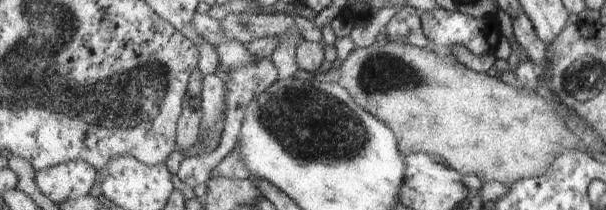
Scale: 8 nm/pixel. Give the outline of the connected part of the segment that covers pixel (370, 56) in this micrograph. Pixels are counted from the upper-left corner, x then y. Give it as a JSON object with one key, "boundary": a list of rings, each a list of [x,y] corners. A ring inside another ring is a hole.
{"boundary":[[[390,42],[387,43],[380,43],[379,44],[371,44],[370,46],[367,46],[365,48],[357,48],[350,53],[350,55],[343,61],[343,65],[340,67],[340,80],[339,82],[345,87],[348,88],[353,96],[355,96],[355,100],[359,102],[361,106],[365,110],[367,110],[368,113],[371,113],[372,115],[375,115],[377,118],[380,118],[386,125],[391,126],[393,130],[395,130],[396,137],[399,138],[399,145],[400,150],[402,151],[402,154],[405,157],[408,157],[408,155],[412,155],[412,153],[427,153],[432,155],[438,155],[438,157],[441,157],[448,163],[452,168],[456,169],[456,171],[459,171],[460,173],[464,175],[476,175],[482,182],[488,182],[488,181],[499,181],[501,184],[503,184],[506,188],[509,185],[512,185],[512,183],[516,183],[516,181],[522,181],[523,179],[530,179],[535,177],[544,177],[546,173],[548,173],[548,169],[552,169],[552,161],[556,161],[556,157],[560,157],[560,153],[564,153],[564,151],[568,151],[568,149],[584,149],[584,151],[588,151],[586,147],[584,147],[584,141],[580,141],[580,137],[568,127],[568,121],[564,121],[564,111],[560,111],[558,107],[556,107],[556,103],[552,101],[552,97],[547,97],[546,94],[543,93],[541,90],[532,91],[528,90],[527,88],[521,87],[519,84],[517,85],[509,85],[504,84],[504,81],[501,81],[498,77],[490,77],[490,75],[487,75],[486,72],[476,72],[472,71],[470,67],[466,67],[463,62],[459,60],[459,58],[454,57],[453,54],[443,55],[434,52],[433,50],[429,50],[426,48],[419,48],[410,44],[403,44],[398,42]]]}

